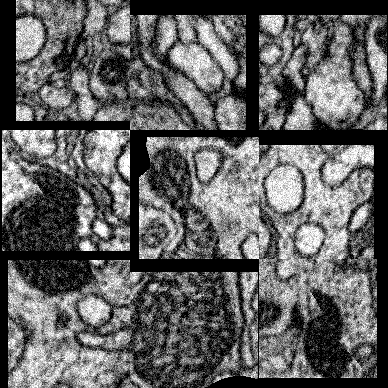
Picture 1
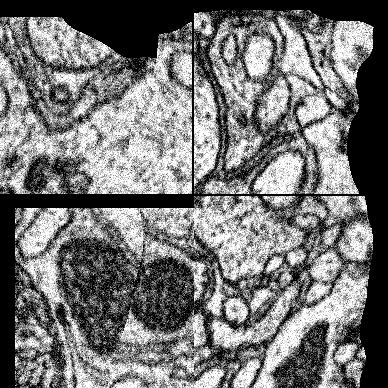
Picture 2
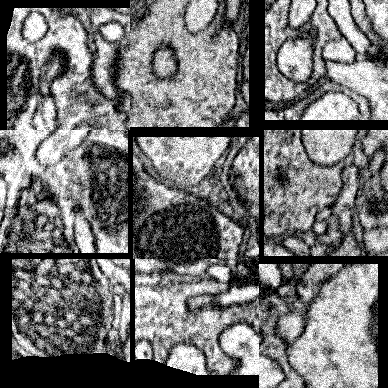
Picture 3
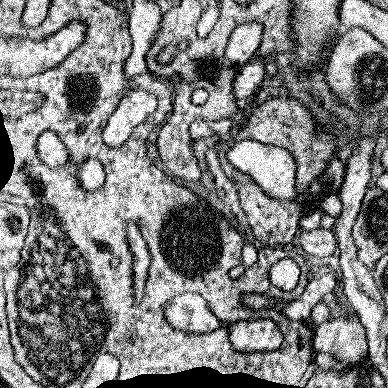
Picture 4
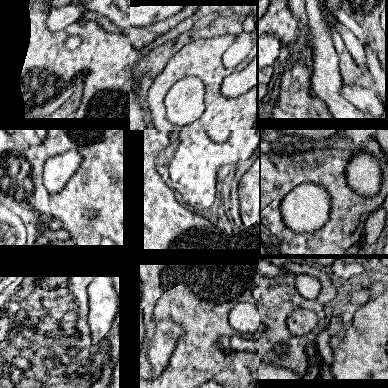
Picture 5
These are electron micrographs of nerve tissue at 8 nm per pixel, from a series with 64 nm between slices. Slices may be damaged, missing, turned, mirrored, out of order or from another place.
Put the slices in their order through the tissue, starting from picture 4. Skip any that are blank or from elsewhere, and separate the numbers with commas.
4, 1, 5, 3, 2

